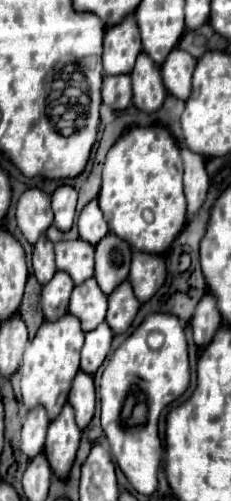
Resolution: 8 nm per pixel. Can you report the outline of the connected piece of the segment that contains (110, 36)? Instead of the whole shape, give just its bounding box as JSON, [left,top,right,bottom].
[103,17,141,75]

